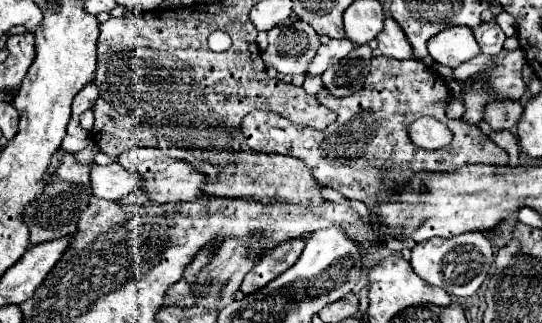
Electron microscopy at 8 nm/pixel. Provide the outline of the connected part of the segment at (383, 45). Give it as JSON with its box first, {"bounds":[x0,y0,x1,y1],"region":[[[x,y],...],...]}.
{"bounds":[376,18,414,60],"region":[[[392,18],[384,20],[384,28],[376,36],[376,40],[378,40],[378,50],[384,56],[390,56],[390,58],[396,58],[396,60],[414,58],[410,54],[410,42],[406,42],[406,34],[402,34],[402,28]]]}

